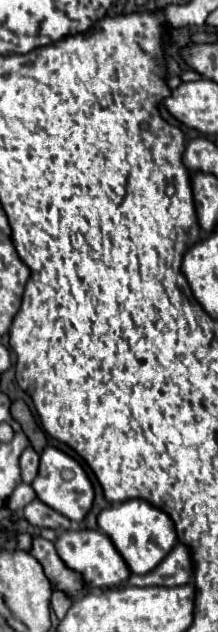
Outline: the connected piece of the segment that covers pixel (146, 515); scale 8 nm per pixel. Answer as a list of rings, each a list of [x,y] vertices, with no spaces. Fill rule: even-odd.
[[[126,500],[102,510],[98,516],[98,528],[112,538],[134,574],[148,574],[154,570],[178,542],[172,518],[146,500]]]

